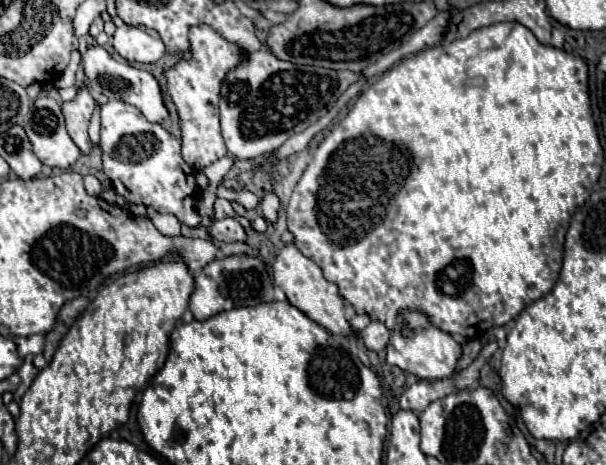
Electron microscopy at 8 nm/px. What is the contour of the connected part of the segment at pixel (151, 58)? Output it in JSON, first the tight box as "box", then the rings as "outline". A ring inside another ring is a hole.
{"box":[112,23,164,63],"outline":[[[118,23],[112,37],[114,51],[130,63],[156,63],[164,55],[164,43],[154,29]]]}

